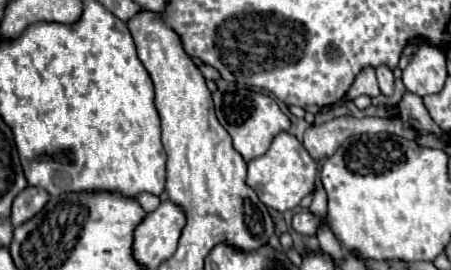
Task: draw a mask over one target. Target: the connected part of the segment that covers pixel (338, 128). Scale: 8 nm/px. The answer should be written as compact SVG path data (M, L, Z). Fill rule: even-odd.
M341 115L323 125L311 125L305 131L303 145L309 151L309 155L315 161L319 161L331 157L343 145L345 139L361 133L391 133L405 139L417 139L419 135L411 125L403 123L401 119L379 119L379 117L355 119L351 115Z

